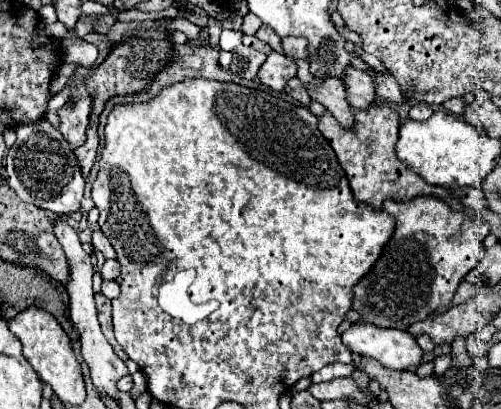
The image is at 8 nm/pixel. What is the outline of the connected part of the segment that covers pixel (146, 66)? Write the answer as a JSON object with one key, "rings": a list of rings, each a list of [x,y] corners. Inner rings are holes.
{"rings":[[[147,30],[147,32],[137,32],[131,38],[125,40],[123,46],[113,46],[111,54],[105,58],[105,62],[93,70],[89,70],[89,76],[85,78],[87,90],[89,94],[95,94],[95,106],[91,112],[91,124],[87,128],[87,142],[83,146],[79,146],[75,150],[75,156],[79,160],[79,166],[83,170],[83,174],[87,176],[93,162],[95,162],[95,154],[97,154],[97,124],[99,124],[99,114],[103,110],[103,104],[115,96],[115,94],[131,94],[131,92],[139,92],[143,88],[147,88],[147,82],[151,82],[151,78],[169,62],[171,56],[171,42],[167,40],[167,30]]]}

